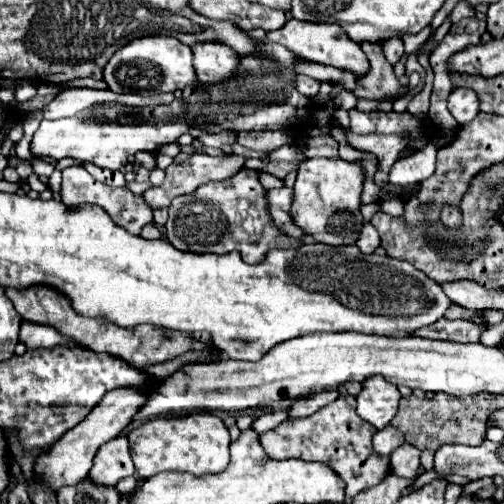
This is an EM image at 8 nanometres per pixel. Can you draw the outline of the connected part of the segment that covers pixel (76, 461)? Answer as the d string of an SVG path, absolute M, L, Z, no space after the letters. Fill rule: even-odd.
M117 388L107 392L107 396L103 396L103 400L91 412L91 416L87 416L87 420L81 420L75 428L71 428L71 432L67 432L67 436L59 438L47 452L43 452L37 458L35 474L41 476L41 480L47 482L47 486L51 486L53 490L67 484L77 484L89 474L99 446L117 438L123 432L123 428L127 428L133 422L133 416L145 402L147 396L143 396L143 392L135 388Z

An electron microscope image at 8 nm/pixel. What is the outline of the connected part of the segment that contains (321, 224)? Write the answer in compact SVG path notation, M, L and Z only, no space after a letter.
M309 158L299 164L297 182L293 188L295 202L291 206L291 216L297 226L323 244L347 246L357 242L365 224L361 216L363 170L359 164L345 162L341 158Z

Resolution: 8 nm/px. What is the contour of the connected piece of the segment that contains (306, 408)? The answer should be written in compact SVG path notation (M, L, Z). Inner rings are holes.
M333 390L333 392L321 392L321 394L311 394L309 398L301 398L293 404L289 416L293 418L303 418L303 416L311 416L313 412L317 412L319 408L323 408L325 404L333 402L339 398L339 392Z

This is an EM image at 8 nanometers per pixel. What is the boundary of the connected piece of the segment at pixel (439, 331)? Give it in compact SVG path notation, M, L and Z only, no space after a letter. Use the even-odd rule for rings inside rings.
M441 318L439 322L419 328L413 332L413 336L421 338L431 338L431 340L449 340L449 342L477 342L479 334L485 328L471 324L469 320L445 320Z

